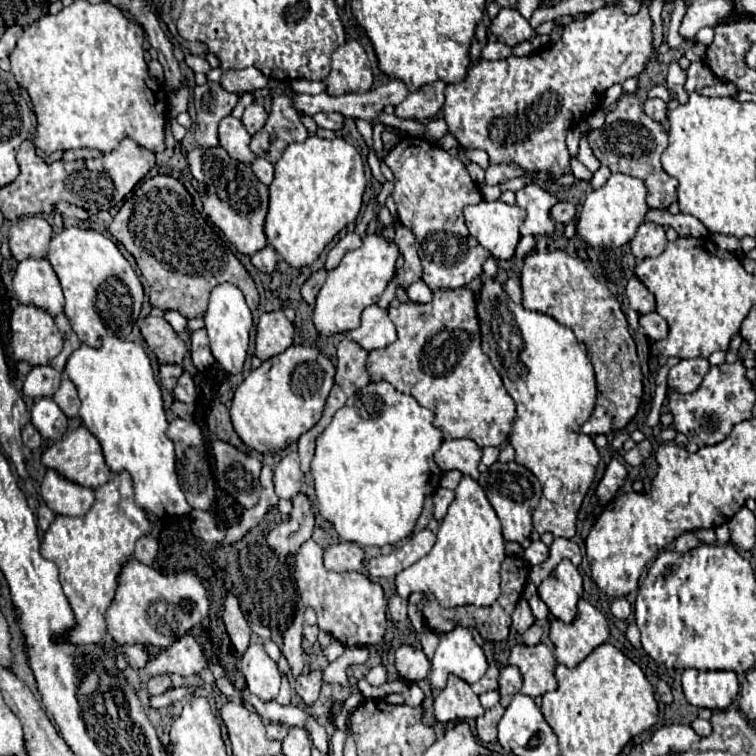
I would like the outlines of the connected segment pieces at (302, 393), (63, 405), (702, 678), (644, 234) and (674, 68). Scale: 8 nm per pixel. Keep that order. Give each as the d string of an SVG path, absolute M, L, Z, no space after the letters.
M311 346L287 348L255 368L235 390L229 408L233 430L259 454L285 450L319 422L325 400L333 388L333 378L335 366L319 350Z
M63 378L59 390L55 392L53 400L59 404L59 408L69 416L69 418L75 418L77 412L79 412L79 396L77 396L77 390L75 386L71 384L69 378Z
M689 668L683 672L681 684L689 704L697 708L709 708L709 710L727 708L739 692L737 674L725 670L701 672Z
M643 222L637 228L637 234L633 236L633 240L629 244L631 244L631 252L637 260L659 256L665 250L665 244L667 244L665 228L659 226L659 224Z
M671 62L669 66L669 74L667 74L667 86L669 90L673 90L679 98L679 102L685 102L685 72L681 70L681 66L677 62Z

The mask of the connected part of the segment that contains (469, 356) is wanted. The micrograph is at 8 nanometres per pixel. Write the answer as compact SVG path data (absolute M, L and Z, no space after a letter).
M457 288L457 290L439 290L433 294L433 300L429 304L415 304L415 302L409 302L409 304L399 304L397 308L389 308L389 318L393 320L393 324L397 326L397 342L393 342L391 346L383 348L383 350L375 350L375 352L369 352L369 360L367 360L367 372L371 376L373 382L389 382L393 384L397 390L405 392L405 394L411 394L421 406L429 408L435 412L435 426L443 430L443 438L445 440L455 440L455 438L471 438L473 442L477 442L477 446L485 448L485 446L501 446L507 438L509 438L509 432L511 432L511 424L513 424L513 418L515 418L515 400L511 400L511 396L507 394L503 382L501 382L501 376L499 372L495 370L495 366L491 364L489 356L481 350L481 328L479 328L479 318L475 316L475 292L471 288Z

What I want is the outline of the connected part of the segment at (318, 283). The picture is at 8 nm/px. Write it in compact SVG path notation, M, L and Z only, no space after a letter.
M323 268L323 270L313 272L313 274L303 282L303 286L301 286L301 296L303 296L303 300L305 300L307 304L315 304L317 292L321 290L325 278L327 278L327 270Z

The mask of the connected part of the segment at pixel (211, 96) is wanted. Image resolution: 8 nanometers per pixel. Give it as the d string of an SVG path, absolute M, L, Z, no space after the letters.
M207 82L203 86L193 88L193 104L197 110L195 142L201 148L219 146L217 126L219 126L221 118L231 114L237 100L239 100L237 94L227 92L217 82Z

